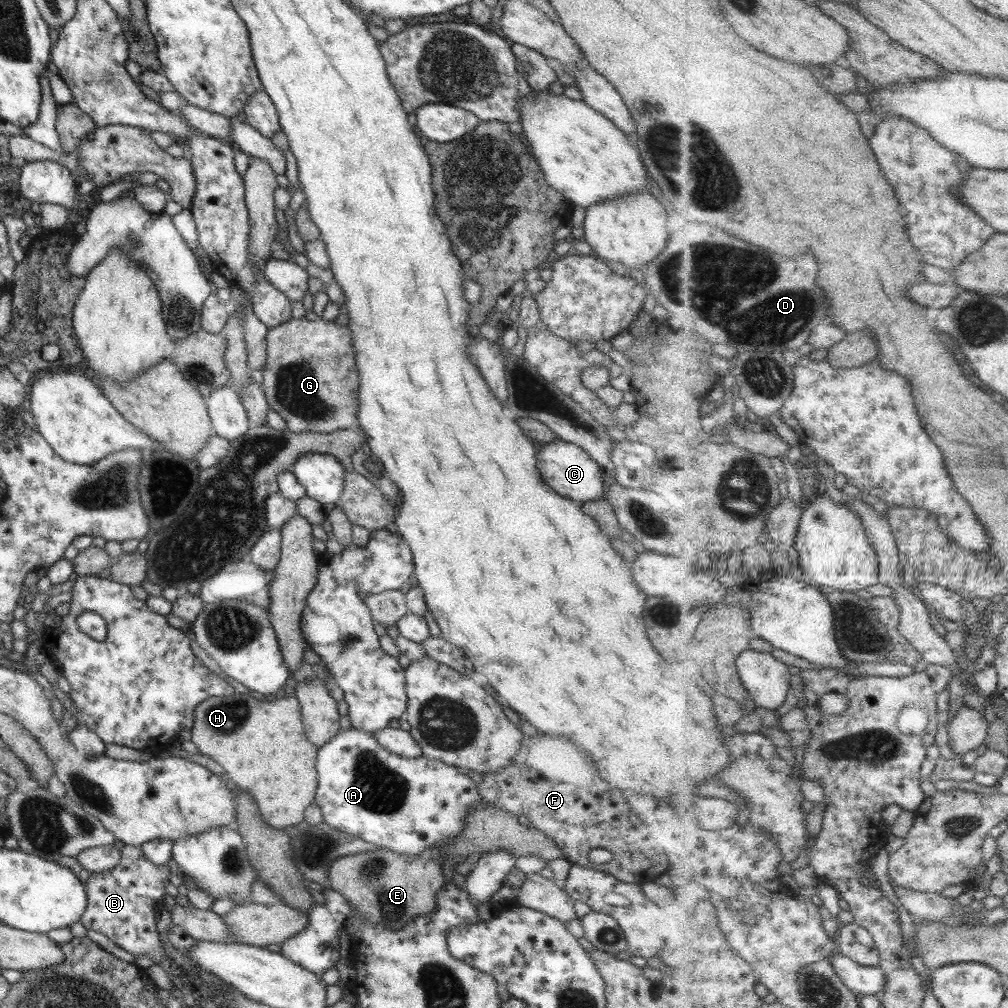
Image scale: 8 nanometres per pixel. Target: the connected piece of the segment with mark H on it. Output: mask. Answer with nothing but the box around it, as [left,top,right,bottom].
[190,694,318,830]

